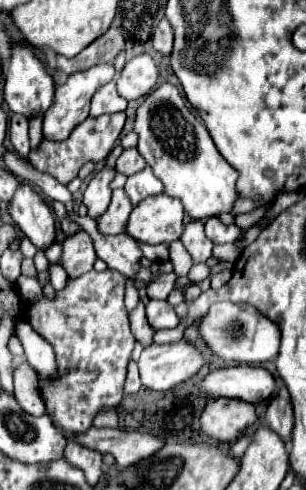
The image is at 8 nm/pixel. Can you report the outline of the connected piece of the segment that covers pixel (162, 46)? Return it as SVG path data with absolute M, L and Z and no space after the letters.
M163 19L153 31L153 47L161 55L171 55L173 51L173 29L167 19Z

